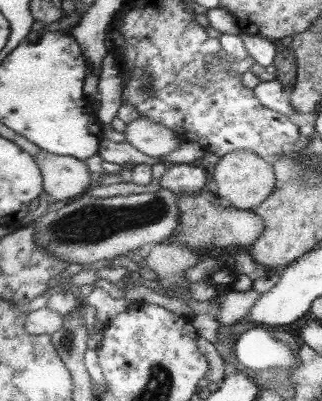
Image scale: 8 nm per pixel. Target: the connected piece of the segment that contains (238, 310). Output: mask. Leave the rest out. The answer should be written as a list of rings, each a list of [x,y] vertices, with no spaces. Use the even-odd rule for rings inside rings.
[[[231,288],[227,289],[223,301],[219,300],[219,309],[214,307],[213,313],[216,320],[223,326],[231,326],[235,322],[245,322],[251,307],[255,305],[260,294],[255,290],[249,292],[237,292]]]

